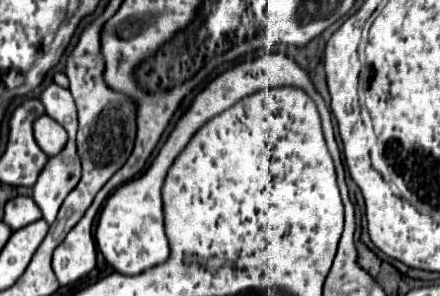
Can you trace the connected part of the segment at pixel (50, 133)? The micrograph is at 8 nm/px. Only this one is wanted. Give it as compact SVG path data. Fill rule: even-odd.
M44 114L44 116L34 120L34 138L36 138L38 146L48 156L52 156L52 154L58 154L64 148L68 134L58 122L54 122L50 116Z

